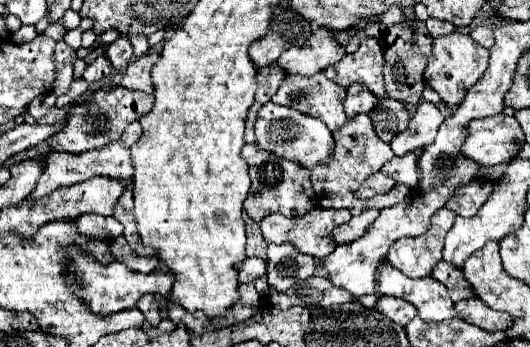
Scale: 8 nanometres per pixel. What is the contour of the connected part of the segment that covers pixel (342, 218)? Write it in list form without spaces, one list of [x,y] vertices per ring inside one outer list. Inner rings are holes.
[[[315,206],[311,208],[305,216],[301,218],[285,218],[281,214],[269,214],[265,216],[263,220],[259,220],[259,228],[261,228],[261,234],[267,242],[273,242],[273,244],[285,244],[285,242],[291,242],[299,252],[303,254],[311,254],[315,258],[323,258],[327,256],[329,252],[335,250],[335,244],[329,244],[331,240],[331,230],[343,222],[347,222],[351,218],[351,212],[349,210],[335,210],[335,208],[321,208],[321,206]]]

